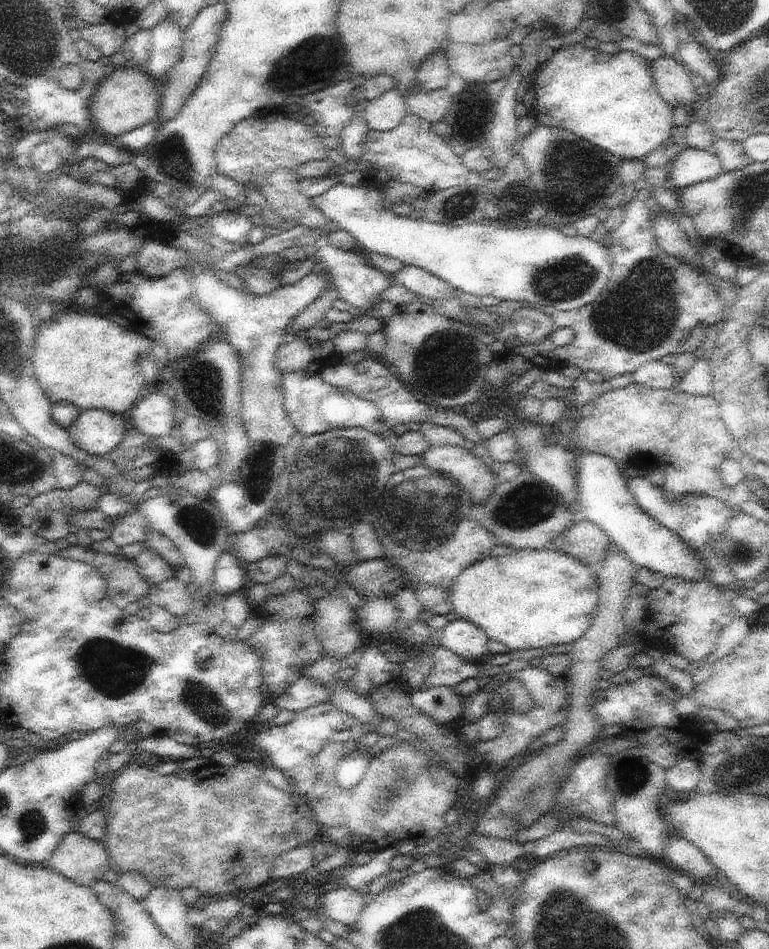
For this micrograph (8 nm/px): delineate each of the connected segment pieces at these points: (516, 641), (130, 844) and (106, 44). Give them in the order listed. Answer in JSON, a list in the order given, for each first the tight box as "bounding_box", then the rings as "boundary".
[{"bounding_box":[451,549,599,650],"boundary":[[[514,549],[510,550],[508,554],[501,557],[486,557],[480,562],[476,562],[472,566],[469,566],[460,576],[456,579],[455,585],[452,589],[451,603],[453,606],[453,612],[456,612],[461,619],[473,622],[477,627],[480,627],[487,635],[489,639],[503,642],[508,646],[509,650],[533,649],[533,648],[550,648],[550,646],[556,646],[556,644],[567,644],[572,646],[574,641],[577,641],[587,630],[591,627],[592,619],[594,618],[596,609],[598,608],[599,596],[598,596],[598,577],[597,573],[591,571],[583,562],[580,562],[577,558],[566,554],[565,552],[551,551],[549,549]]]},{"bounding_box":[104,760,323,896],"boundary":[[[129,760],[128,764],[122,766],[121,774],[114,780],[114,795],[108,807],[104,809],[107,818],[107,835],[104,843],[112,865],[118,872],[136,871],[154,887],[181,891],[189,886],[195,886],[200,894],[206,894],[206,896],[230,894],[235,890],[246,890],[256,888],[260,884],[266,884],[266,881],[272,877],[274,863],[278,856],[293,848],[307,845],[308,842],[316,842],[323,835],[320,822],[316,820],[305,795],[301,795],[296,790],[287,793],[274,787],[265,777],[262,767],[260,768],[260,766],[256,766],[254,762],[248,760],[237,761],[230,768],[224,768],[214,760],[214,762],[200,766],[198,770],[191,772],[186,779],[178,778],[175,773],[162,776],[154,769],[154,766],[147,766],[146,764],[142,766],[136,760]]]},{"bounding_box":[81,20,130,57],"boundary":[[[108,20],[104,24],[84,26],[81,36],[94,44],[102,52],[102,56],[112,57],[121,50],[130,33],[124,30],[123,25]]]}]

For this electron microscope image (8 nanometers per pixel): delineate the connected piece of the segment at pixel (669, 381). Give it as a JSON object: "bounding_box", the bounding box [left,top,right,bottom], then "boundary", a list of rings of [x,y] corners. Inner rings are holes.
{"bounding_box":[632,360,681,389],"boundary":[[[661,360],[645,362],[632,376],[634,383],[646,385],[651,389],[678,387],[678,382],[681,380],[673,366]]]}

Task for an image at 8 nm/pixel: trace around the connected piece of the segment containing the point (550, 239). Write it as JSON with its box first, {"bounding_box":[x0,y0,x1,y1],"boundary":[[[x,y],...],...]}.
{"bounding_box":[313,182,613,311],"boundary":[[[339,182],[324,194],[314,197],[313,201],[318,209],[340,229],[347,230],[366,250],[397,258],[405,265],[416,265],[445,280],[454,289],[479,298],[492,295],[529,306],[550,305],[559,311],[569,311],[594,302],[604,290],[613,269],[613,258],[606,242],[599,243],[591,237],[580,235],[564,235],[546,220],[532,224],[524,230],[506,230],[489,221],[455,227],[424,218],[403,217],[383,205],[382,191],[365,184],[355,187]]]}

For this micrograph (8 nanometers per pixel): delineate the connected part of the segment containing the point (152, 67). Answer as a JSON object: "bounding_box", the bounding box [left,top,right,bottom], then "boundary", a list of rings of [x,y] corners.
{"bounding_box":[145,14,185,83],"boundary":[[[170,14],[170,17],[160,21],[149,31],[153,47],[150,58],[145,64],[145,70],[161,83],[180,62],[185,30]]]}

